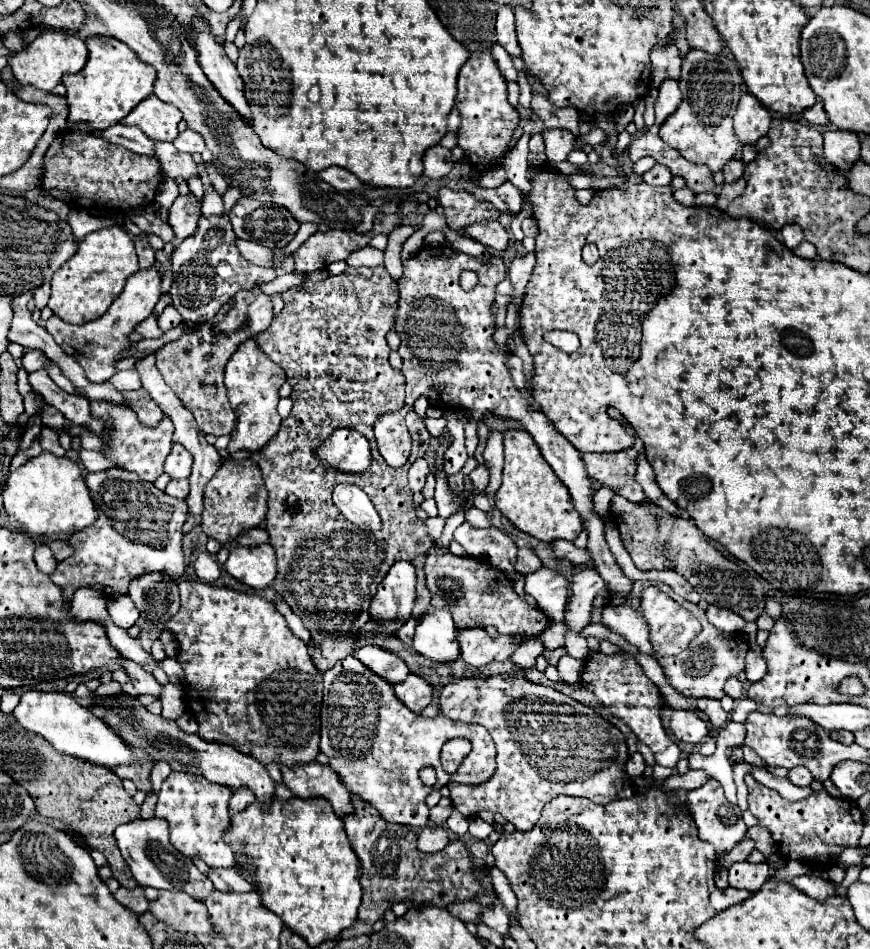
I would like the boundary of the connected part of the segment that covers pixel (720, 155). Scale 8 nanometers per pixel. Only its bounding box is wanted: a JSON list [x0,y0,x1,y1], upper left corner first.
[660,50,742,172]

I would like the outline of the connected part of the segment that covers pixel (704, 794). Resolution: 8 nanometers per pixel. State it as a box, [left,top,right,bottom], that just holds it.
[686,780,746,854]

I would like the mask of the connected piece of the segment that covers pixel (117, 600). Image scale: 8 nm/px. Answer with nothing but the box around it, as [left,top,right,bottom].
[108,594,138,628]

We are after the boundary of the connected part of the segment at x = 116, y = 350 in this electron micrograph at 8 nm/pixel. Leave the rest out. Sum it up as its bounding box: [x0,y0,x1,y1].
[46,266,162,384]

